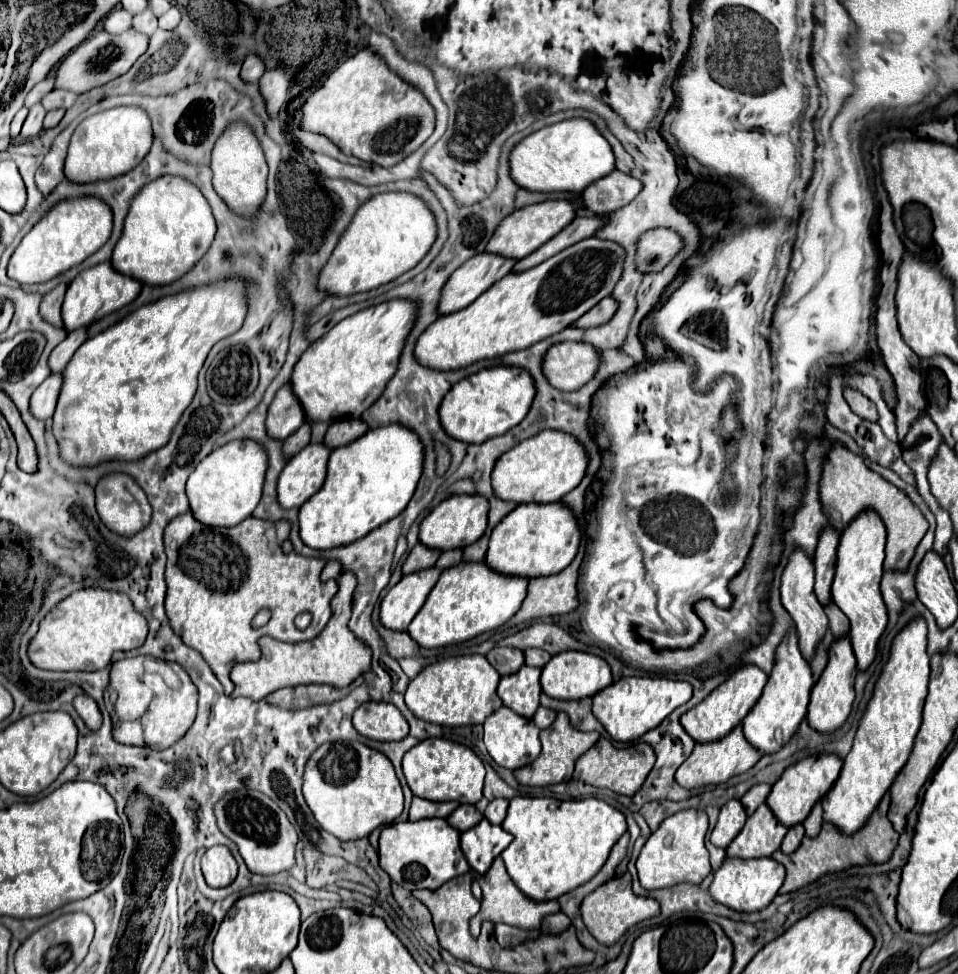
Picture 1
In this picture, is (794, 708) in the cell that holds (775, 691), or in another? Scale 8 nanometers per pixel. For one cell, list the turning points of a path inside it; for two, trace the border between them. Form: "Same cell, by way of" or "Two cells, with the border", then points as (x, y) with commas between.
Same cell, by way of (790, 701)

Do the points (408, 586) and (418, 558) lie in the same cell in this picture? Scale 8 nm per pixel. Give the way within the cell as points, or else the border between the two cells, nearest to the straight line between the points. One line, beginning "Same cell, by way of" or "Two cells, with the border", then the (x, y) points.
Two cells, with the border (403, 575), (413, 574), (414, 572), (420, 572), (420, 570), (427, 570), (428, 568), (434, 567)

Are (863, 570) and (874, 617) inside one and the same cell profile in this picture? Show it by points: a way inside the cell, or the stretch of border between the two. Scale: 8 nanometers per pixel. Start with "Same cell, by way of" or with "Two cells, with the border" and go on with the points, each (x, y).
Same cell, by way of (855, 592), (876, 614)

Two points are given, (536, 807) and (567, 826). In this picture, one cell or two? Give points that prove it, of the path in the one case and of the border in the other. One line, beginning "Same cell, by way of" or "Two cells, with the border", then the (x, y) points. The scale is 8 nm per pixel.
Same cell, by way of (550, 817)

